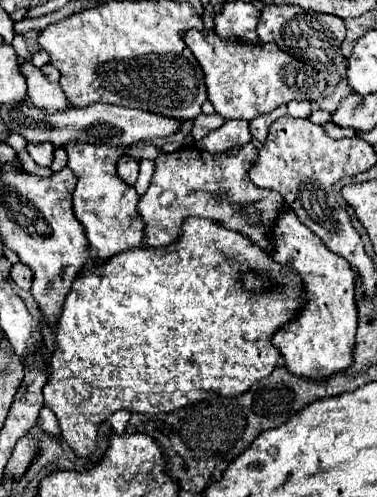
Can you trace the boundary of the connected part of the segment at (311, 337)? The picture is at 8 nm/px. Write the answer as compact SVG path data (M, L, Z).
M292 210L280 214L274 230L276 254L272 258L284 266L294 268L302 274L306 304L302 312L278 334L272 342L280 350L286 362L286 370L304 380L328 380L334 374L348 370L354 364L354 342L358 326L358 308L356 308L356 272L344 258L338 258L312 234Z

